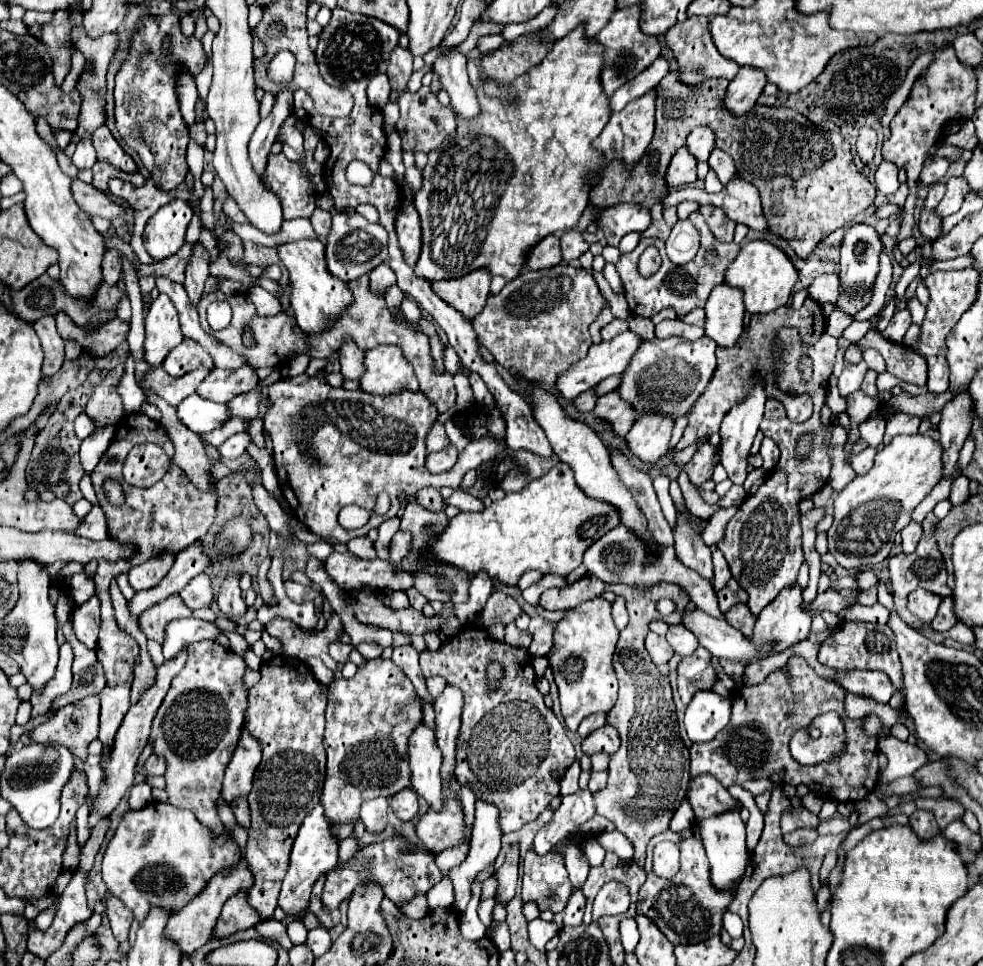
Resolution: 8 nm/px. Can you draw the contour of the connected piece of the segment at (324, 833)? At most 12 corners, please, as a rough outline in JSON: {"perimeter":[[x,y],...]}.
{"perimeter":[[319,804],[305,816],[281,886],[285,914],[307,910],[339,840]]}

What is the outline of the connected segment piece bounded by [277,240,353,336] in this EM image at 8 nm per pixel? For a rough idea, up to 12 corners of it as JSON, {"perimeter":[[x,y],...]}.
{"perimeter":[[319,240],[277,250],[291,308],[309,336],[351,306],[347,282],[327,270]]}

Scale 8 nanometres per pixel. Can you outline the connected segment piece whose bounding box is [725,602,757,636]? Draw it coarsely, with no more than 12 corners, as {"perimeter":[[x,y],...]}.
{"perimeter":[[747,604],[733,606],[727,614],[727,624],[753,634],[757,616],[747,610]]}

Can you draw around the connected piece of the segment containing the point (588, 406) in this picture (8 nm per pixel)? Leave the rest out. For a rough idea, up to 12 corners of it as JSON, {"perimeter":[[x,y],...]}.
{"perimeter":[[587,390],[575,398],[575,408],[589,412],[595,408],[597,392]]}

